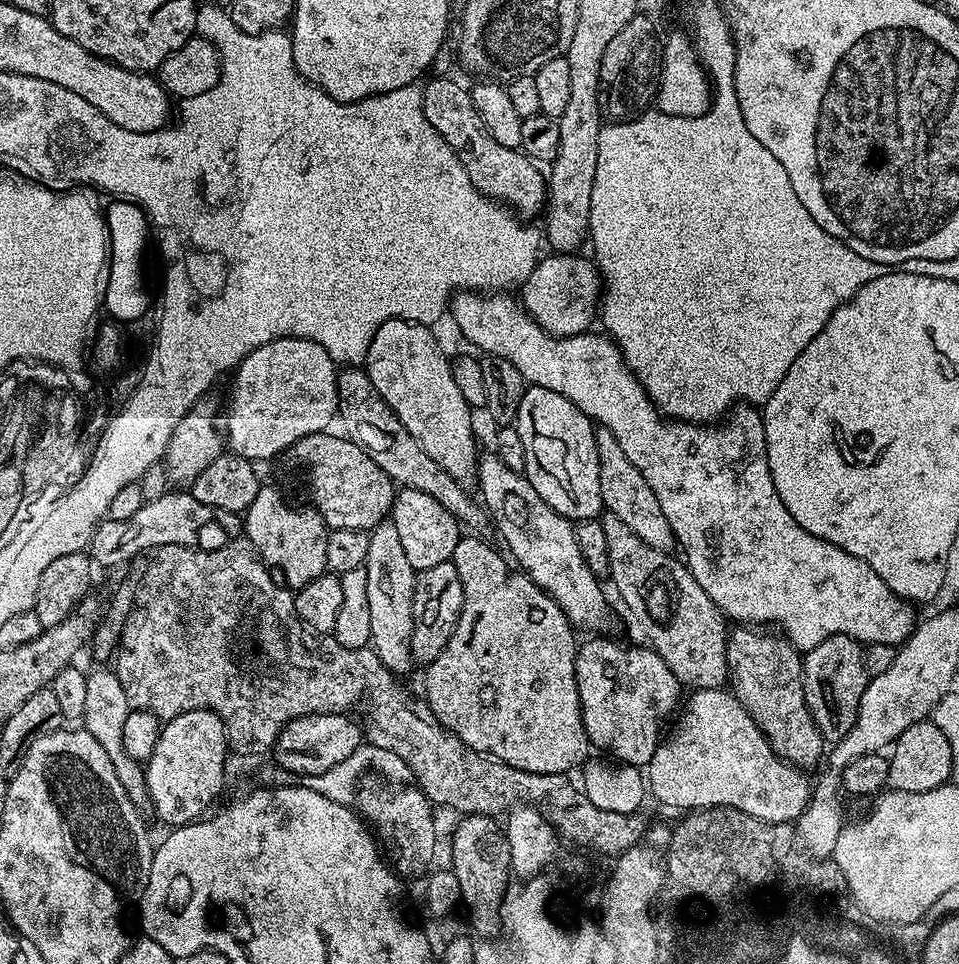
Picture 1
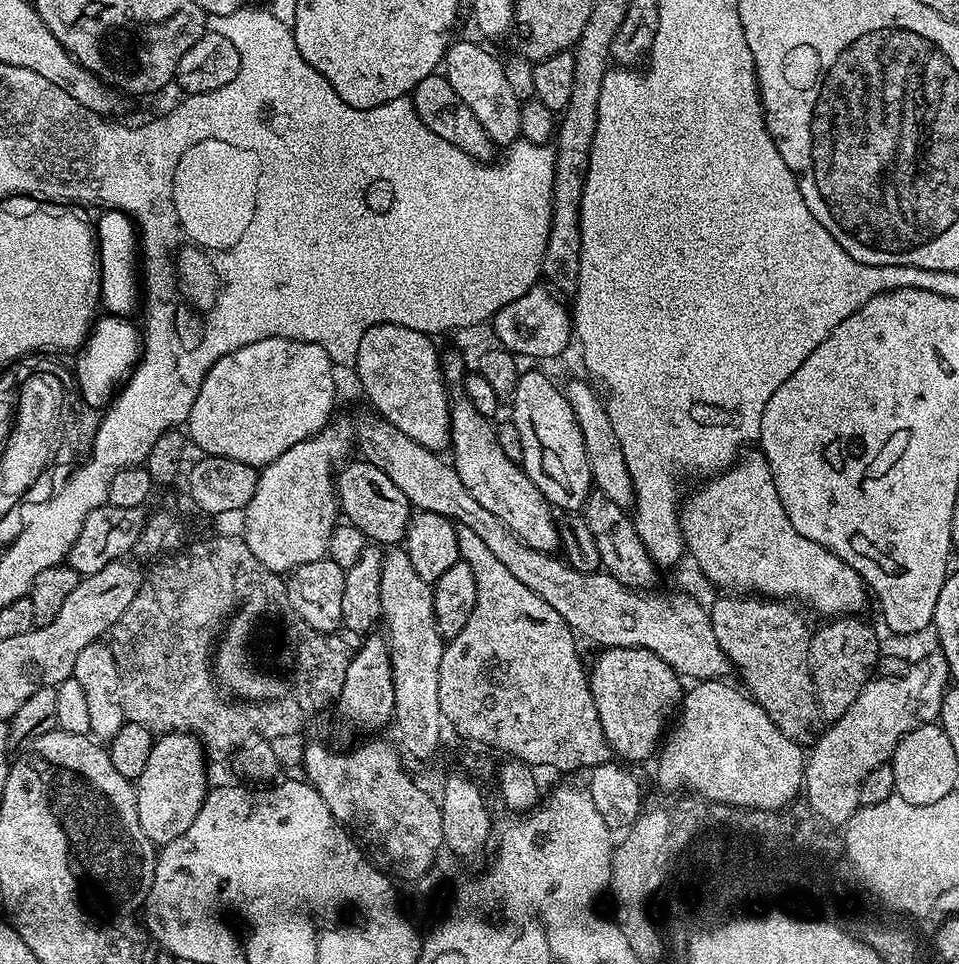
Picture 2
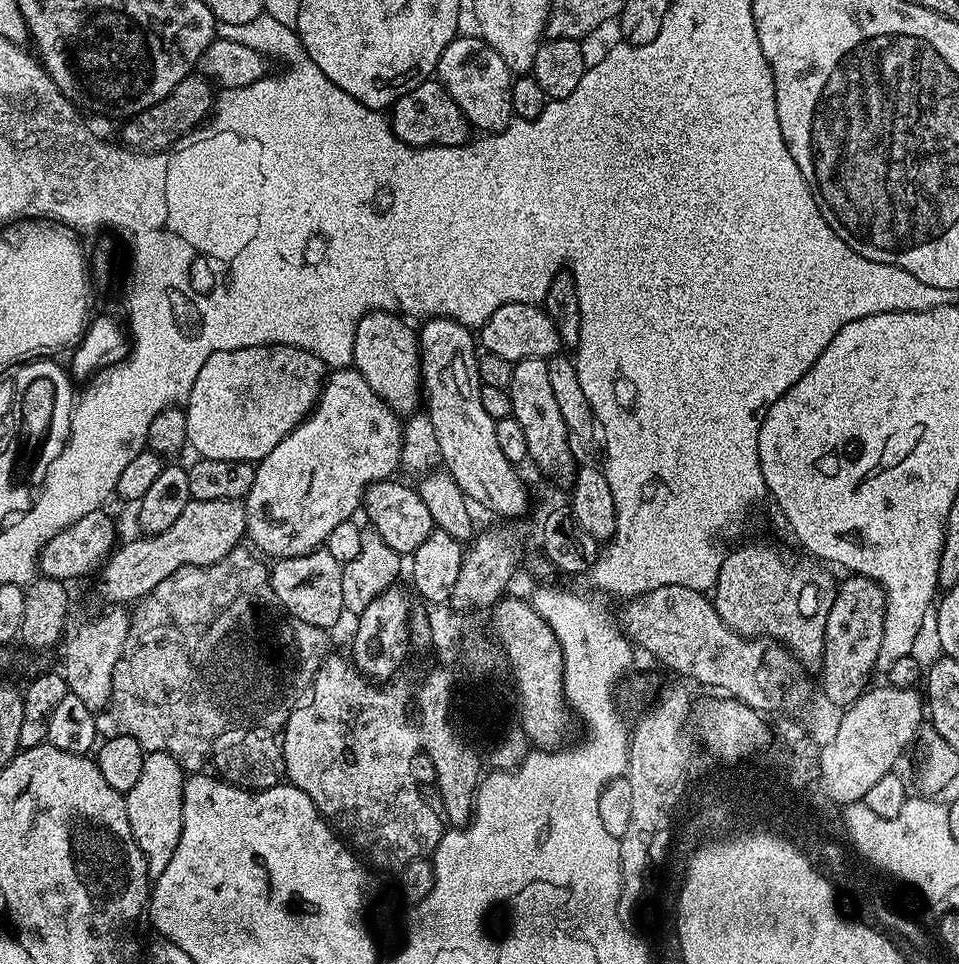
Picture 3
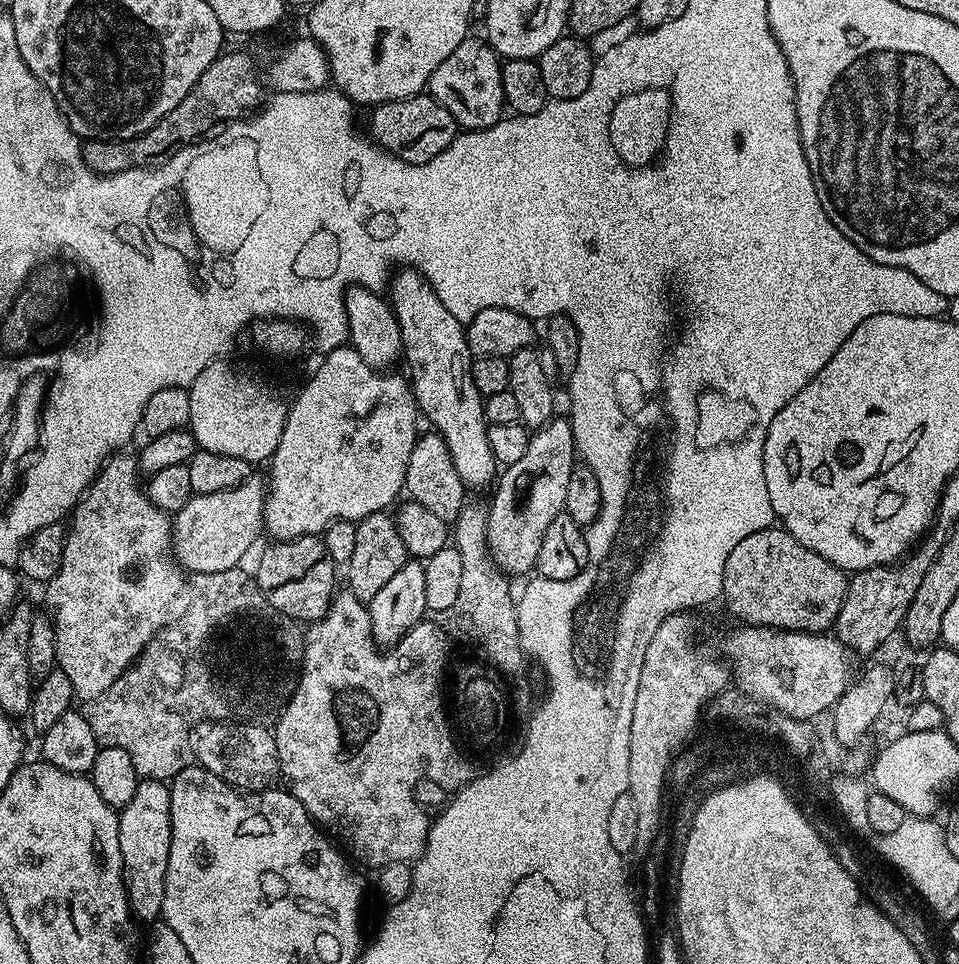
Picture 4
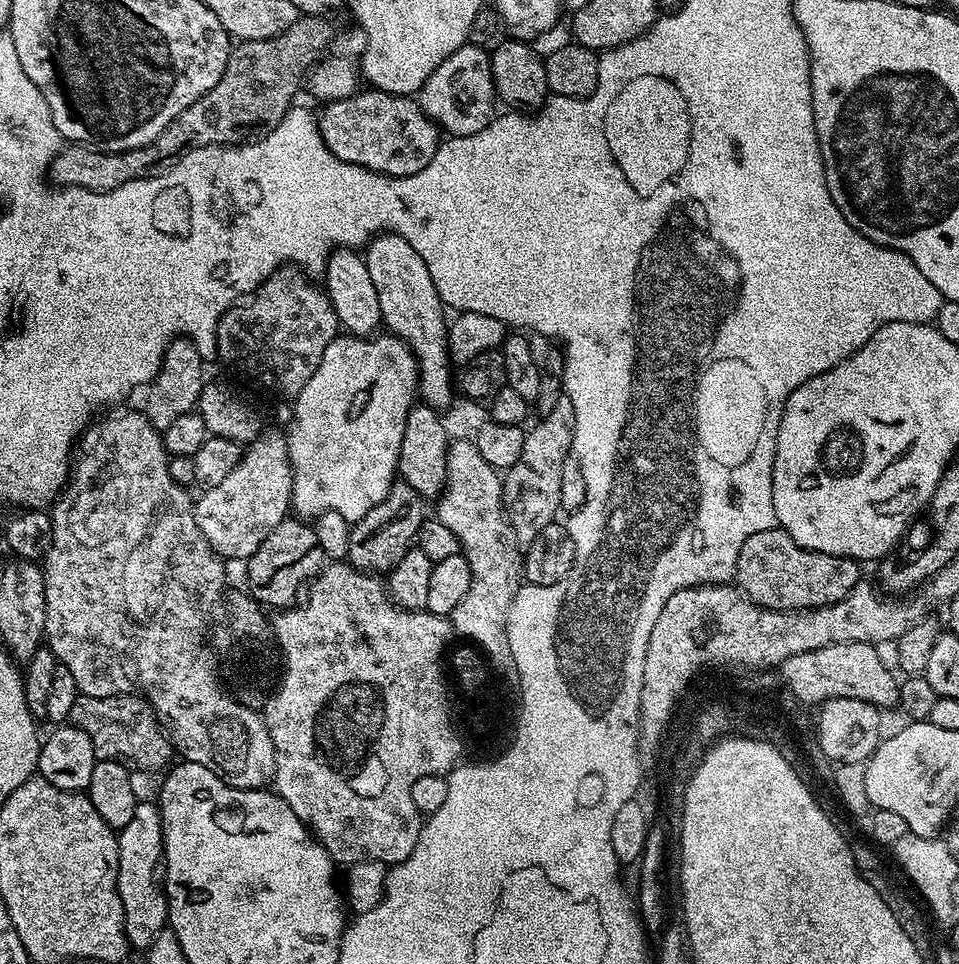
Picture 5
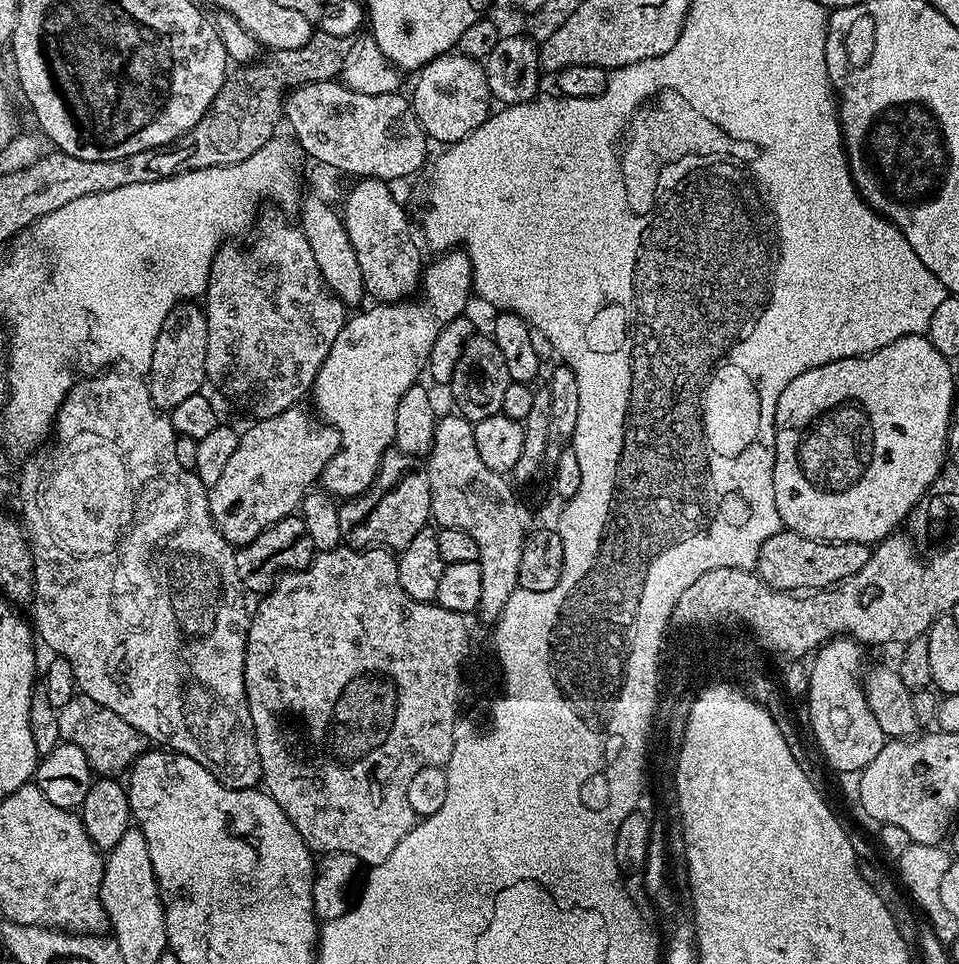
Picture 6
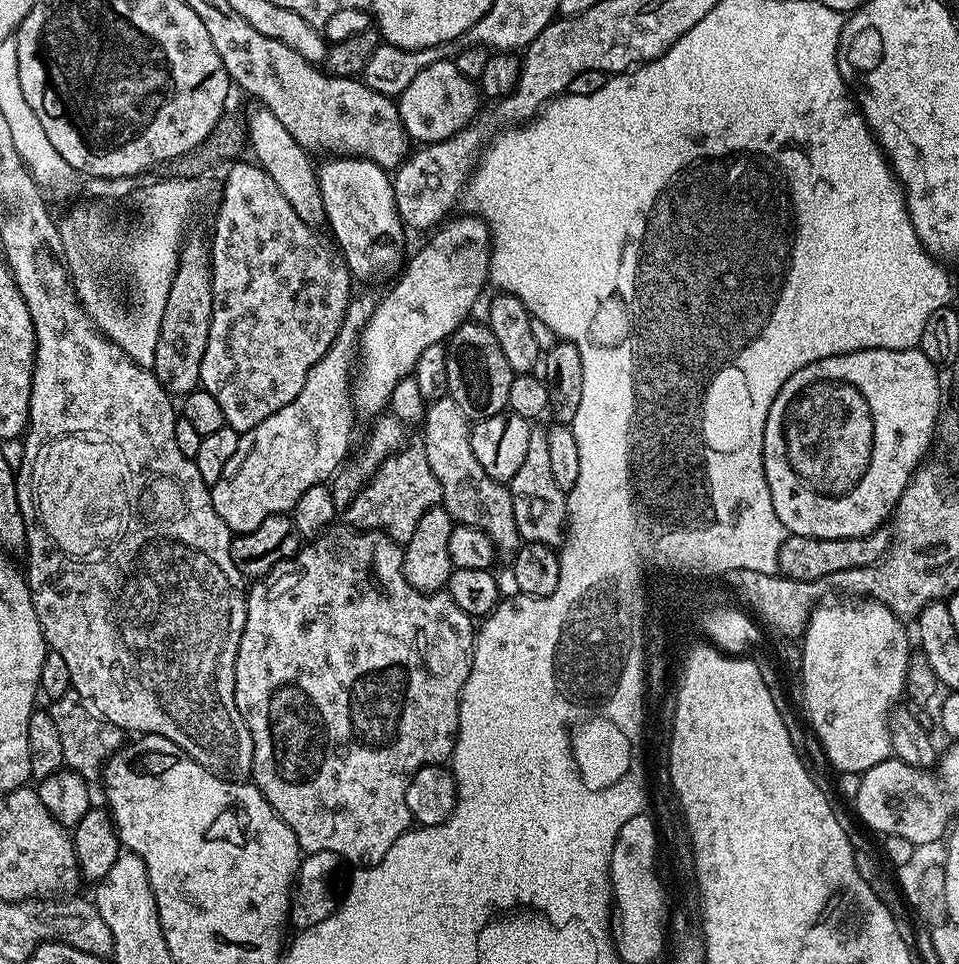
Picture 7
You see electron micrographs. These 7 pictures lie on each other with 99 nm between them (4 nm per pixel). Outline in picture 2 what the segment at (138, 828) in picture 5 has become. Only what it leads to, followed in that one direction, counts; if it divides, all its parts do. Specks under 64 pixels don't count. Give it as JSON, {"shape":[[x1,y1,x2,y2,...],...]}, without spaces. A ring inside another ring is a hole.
{"shape":[[165,732,153,743,146,770,142,770,142,774,134,781,138,798,138,822,142,822,142,830,153,844,163,846,174,842,174,838,186,834,186,830,190,830,190,822,198,818,198,810,202,810,204,798,210,791,204,756,206,757,205,745,190,732]]}

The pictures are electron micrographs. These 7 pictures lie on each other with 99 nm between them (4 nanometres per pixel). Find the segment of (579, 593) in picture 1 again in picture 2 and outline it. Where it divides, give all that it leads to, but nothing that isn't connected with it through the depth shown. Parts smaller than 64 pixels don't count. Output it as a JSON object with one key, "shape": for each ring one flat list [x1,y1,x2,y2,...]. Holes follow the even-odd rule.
{"shape":[[456,394,450,400,452,406,452,442,450,445,451,463,456,469,458,478,462,478,462,486,474,494,478,501,490,514,502,518,526,546,534,550,555,553,561,547,560,530,554,509,543,494,530,482,523,467,517,461,506,458,502,446,498,446,496,424,478,410,474,410,474,402,463,394]]}

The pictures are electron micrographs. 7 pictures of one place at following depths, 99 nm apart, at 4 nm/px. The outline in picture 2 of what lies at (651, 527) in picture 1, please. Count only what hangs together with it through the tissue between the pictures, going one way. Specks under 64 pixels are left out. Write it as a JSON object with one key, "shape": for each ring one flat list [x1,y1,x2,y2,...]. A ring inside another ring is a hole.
{"shape":[[574,378,567,384,565,382,564,393,567,401,570,402,571,409,574,410,575,418,578,419,578,426,586,445,587,461,590,462,592,483,597,491,606,494,606,498,610,498,610,502,618,502,618,506,626,510,631,509,636,503,636,491,621,442,614,431,613,420,609,417,607,405,601,395,599,398,594,392,595,387,587,379,584,380]]}

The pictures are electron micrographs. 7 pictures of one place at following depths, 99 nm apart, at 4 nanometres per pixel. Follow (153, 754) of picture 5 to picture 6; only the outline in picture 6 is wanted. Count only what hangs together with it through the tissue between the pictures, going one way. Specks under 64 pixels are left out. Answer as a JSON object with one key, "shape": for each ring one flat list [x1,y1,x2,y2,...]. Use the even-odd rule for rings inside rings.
{"shape":[[77,694,58,711,61,741,78,746,82,754,86,754,86,762,90,762,93,773,120,774,116,773,120,771,123,773,132,761,138,759,146,750,146,737,138,730,134,730,130,722,114,714,114,710,106,710,98,702,94,702,94,698]]}

